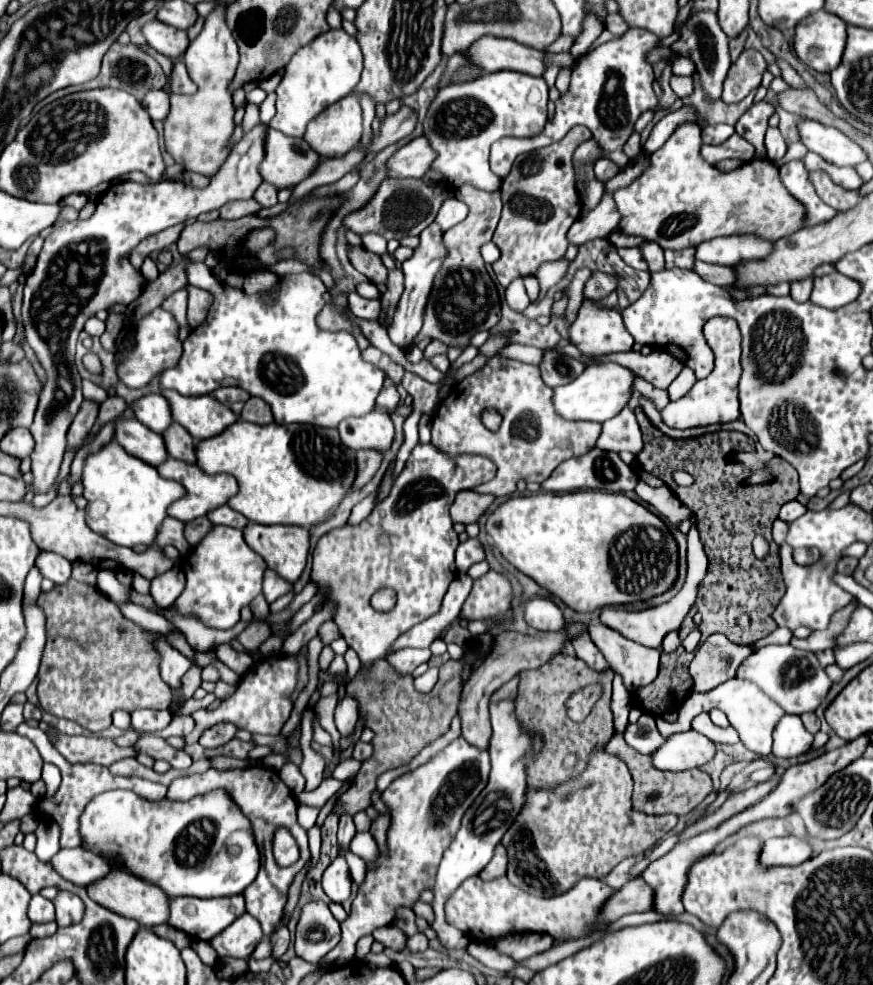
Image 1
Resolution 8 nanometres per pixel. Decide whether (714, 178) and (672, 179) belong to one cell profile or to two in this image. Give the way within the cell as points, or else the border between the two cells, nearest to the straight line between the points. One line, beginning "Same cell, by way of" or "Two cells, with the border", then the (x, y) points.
Same cell, by way of (693, 180)

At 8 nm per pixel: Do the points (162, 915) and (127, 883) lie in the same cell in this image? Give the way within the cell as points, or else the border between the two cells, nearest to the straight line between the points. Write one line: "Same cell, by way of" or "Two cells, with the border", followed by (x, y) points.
Same cell, by way of (148, 889)

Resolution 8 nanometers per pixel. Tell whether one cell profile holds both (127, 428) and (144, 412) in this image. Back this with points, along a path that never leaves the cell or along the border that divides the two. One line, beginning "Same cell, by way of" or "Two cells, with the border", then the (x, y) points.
Two cells, with the border (134, 418), (140, 421), (142, 425), (148, 427), (148, 429), (154, 431), (154, 433), (162, 434)

